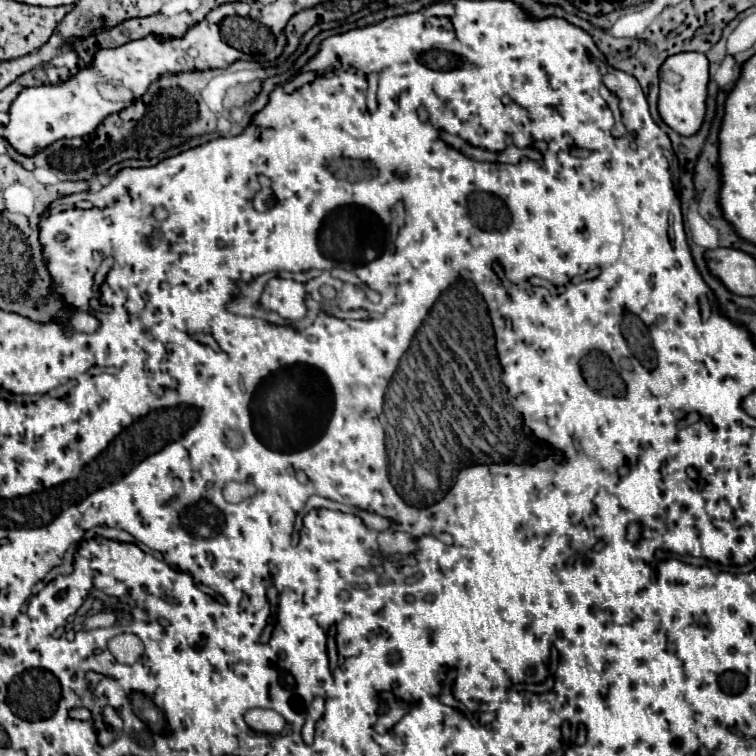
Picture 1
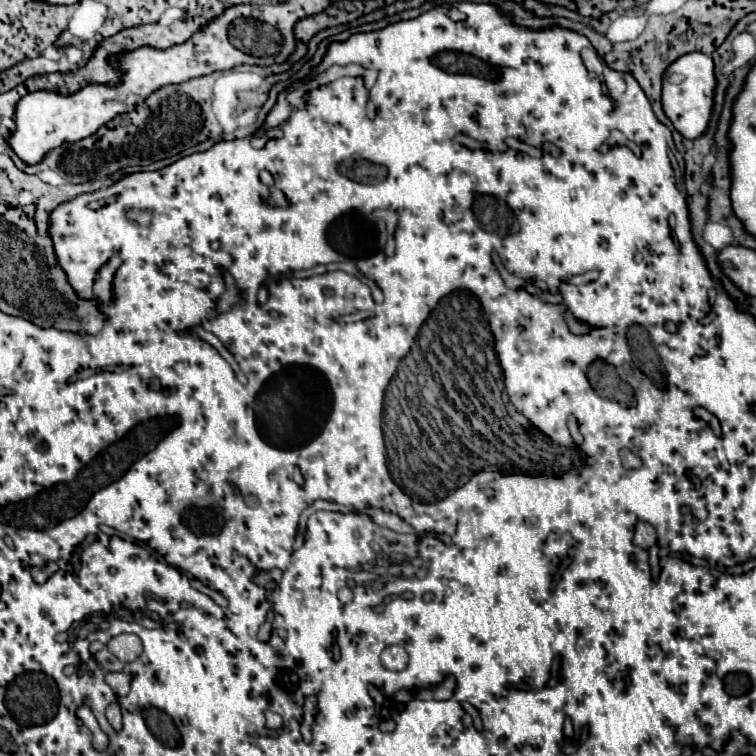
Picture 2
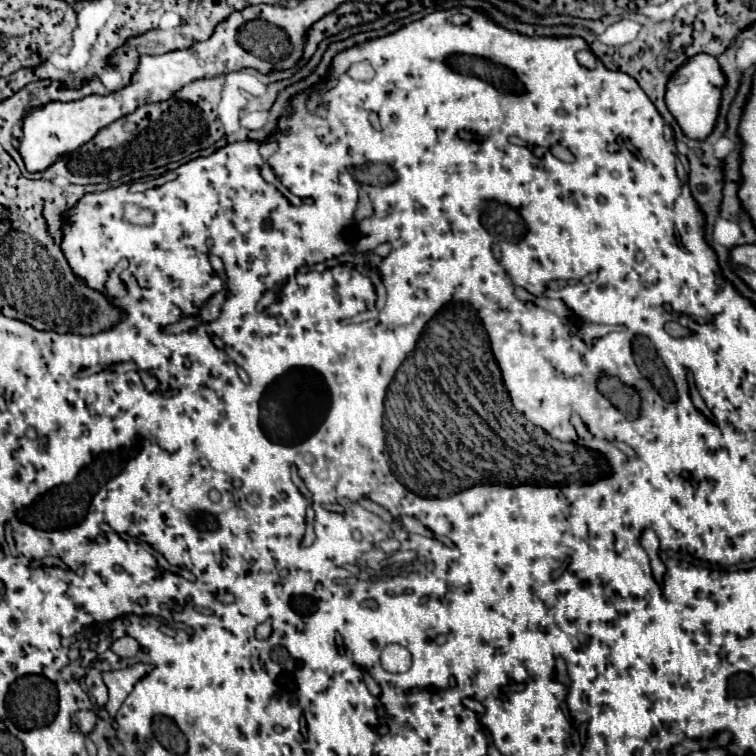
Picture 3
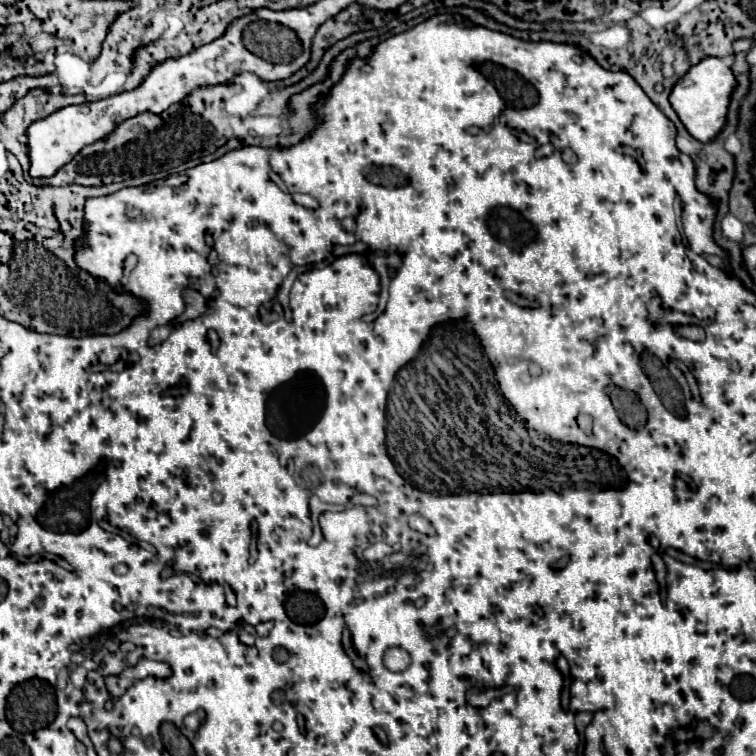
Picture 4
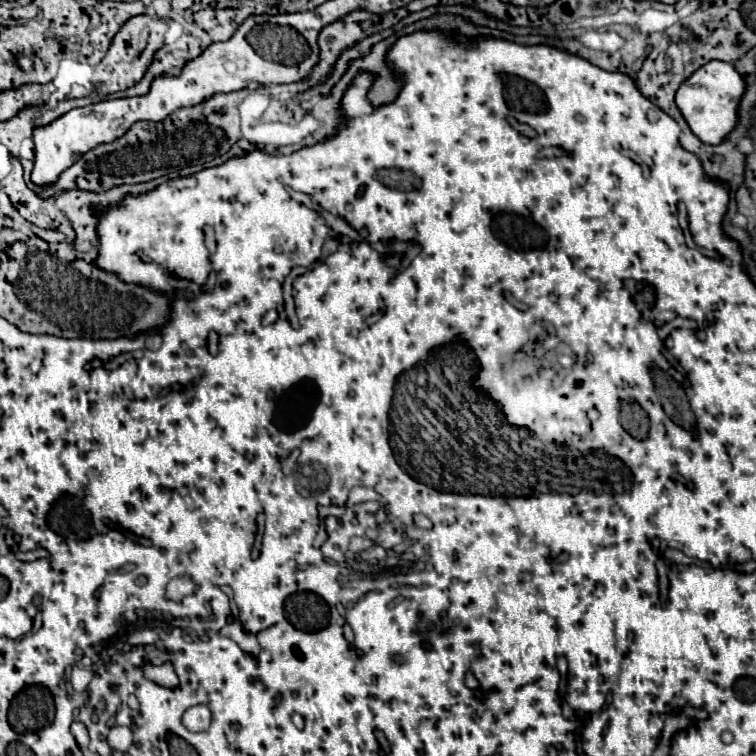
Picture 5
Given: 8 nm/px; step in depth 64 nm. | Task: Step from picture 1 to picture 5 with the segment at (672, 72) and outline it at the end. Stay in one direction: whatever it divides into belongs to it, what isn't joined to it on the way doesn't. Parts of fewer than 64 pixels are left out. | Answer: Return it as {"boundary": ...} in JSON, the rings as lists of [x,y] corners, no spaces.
{"boundary":[[[712,60],[698,68],[676,92],[676,104],[684,114],[686,122],[690,124],[692,132],[704,144],[722,144],[724,138],[736,128],[738,124],[738,106],[746,92],[744,76],[728,62]]]}

